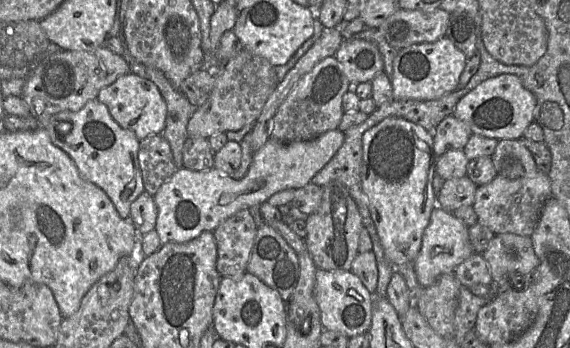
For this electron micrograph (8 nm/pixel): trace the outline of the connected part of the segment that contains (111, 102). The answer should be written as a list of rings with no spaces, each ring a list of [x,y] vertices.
[[[129,72],[100,90],[97,99],[105,104],[113,119],[123,128],[133,131],[138,139],[162,134],[167,117],[167,106],[158,87],[150,80]]]

